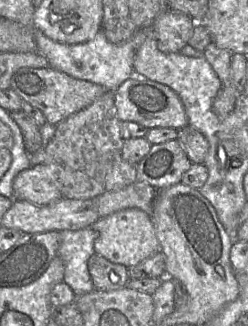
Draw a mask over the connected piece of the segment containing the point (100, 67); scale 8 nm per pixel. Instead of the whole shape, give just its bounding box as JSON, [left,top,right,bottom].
[34,29,146,91]

